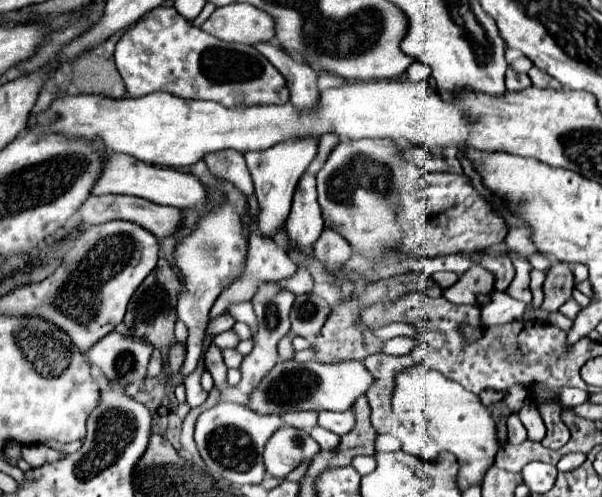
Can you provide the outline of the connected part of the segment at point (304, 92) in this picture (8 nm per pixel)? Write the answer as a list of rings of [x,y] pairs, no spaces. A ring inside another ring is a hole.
[[[261,42],[261,44],[255,44],[255,48],[283,74],[295,108],[299,108],[299,110],[315,108],[315,104],[319,100],[319,86],[317,86],[315,70],[307,64],[295,62],[287,52],[283,52],[275,44]]]

